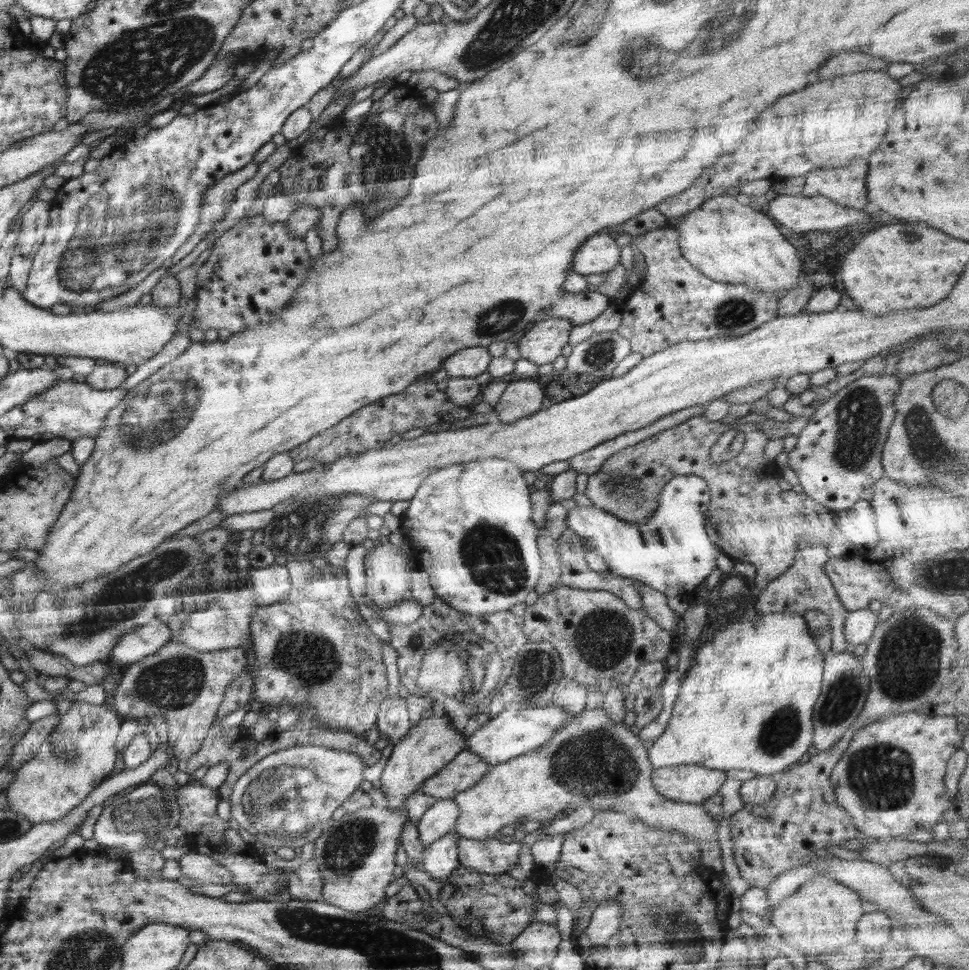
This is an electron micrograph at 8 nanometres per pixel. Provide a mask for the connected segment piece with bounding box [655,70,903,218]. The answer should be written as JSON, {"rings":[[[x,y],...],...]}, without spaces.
{"rings":[[[866,70],[848,75],[826,79],[808,86],[802,92],[794,92],[790,96],[784,96],[778,100],[772,108],[760,114],[760,120],[756,122],[755,131],[748,136],[748,140],[742,142],[732,154],[722,156],[704,176],[696,180],[690,187],[659,202],[655,207],[666,218],[684,216],[696,210],[703,202],[710,198],[726,194],[730,188],[746,184],[751,180],[760,180],[762,177],[771,182],[788,180],[790,177],[807,175],[811,170],[822,167],[840,167],[849,164],[849,160],[855,158],[868,158],[870,152],[880,146],[888,124],[891,123],[891,116],[895,114],[896,108],[902,103],[898,97],[903,86],[887,75],[885,71]]]}

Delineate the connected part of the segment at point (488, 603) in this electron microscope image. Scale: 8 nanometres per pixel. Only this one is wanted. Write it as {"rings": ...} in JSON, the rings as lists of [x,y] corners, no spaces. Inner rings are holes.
{"rings":[[[498,457],[479,459],[466,463],[452,464],[448,467],[435,471],[428,479],[425,479],[416,491],[416,494],[409,500],[410,506],[400,517],[401,534],[409,542],[412,550],[418,551],[418,558],[422,562],[422,568],[430,577],[430,584],[434,589],[436,596],[443,598],[445,603],[452,606],[453,609],[464,612],[464,614],[474,614],[482,616],[492,614],[492,612],[510,611],[514,604],[525,602],[526,596],[533,590],[542,574],[542,561],[537,547],[537,536],[539,528],[534,524],[531,517],[531,500],[528,484],[523,478],[524,471],[518,467],[518,464],[511,460]]]}

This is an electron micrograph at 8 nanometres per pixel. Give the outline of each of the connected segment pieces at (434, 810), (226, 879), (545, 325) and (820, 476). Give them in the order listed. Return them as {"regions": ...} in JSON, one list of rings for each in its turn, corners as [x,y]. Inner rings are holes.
{"regions":[[[[453,799],[436,801],[430,809],[423,814],[417,830],[420,833],[420,844],[428,848],[430,844],[452,832],[458,819],[458,805]]],[[[191,850],[189,854],[178,859],[180,875],[196,880],[198,883],[212,883],[216,885],[230,885],[232,873],[223,864],[218,864],[212,857]]],[[[549,317],[537,322],[519,341],[520,357],[538,366],[554,363],[568,345],[573,324],[568,319]]],[[[893,375],[855,376],[809,417],[808,424],[797,436],[797,446],[788,451],[788,466],[798,475],[804,493],[834,513],[852,508],[862,491],[884,477],[881,452],[896,415],[894,400],[900,388],[900,379]]]]}

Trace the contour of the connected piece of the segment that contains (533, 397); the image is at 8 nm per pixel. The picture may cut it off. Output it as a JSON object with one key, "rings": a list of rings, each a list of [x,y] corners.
{"rings":[[[508,379],[508,387],[494,406],[494,412],[500,422],[513,424],[540,412],[543,399],[544,392],[537,379]]]}

